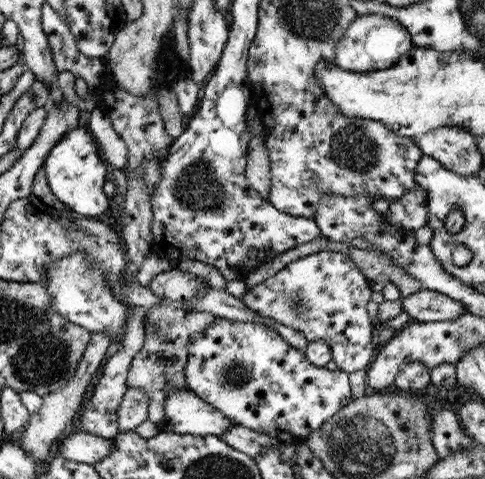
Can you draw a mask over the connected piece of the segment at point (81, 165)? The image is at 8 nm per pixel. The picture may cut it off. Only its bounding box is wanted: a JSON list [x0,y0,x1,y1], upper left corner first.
[45,123,109,219]

